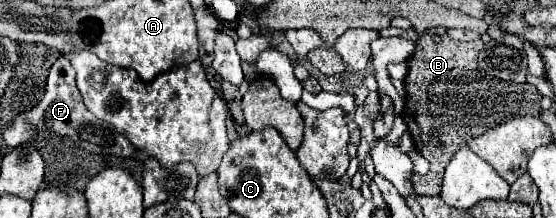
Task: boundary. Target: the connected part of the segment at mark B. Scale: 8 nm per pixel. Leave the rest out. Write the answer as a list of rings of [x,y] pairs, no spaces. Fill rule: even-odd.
[[[438,27],[438,37],[440,43],[436,45],[432,33],[424,31],[414,55],[408,59],[408,75],[404,79],[406,105],[402,119],[414,137],[414,147],[430,163],[426,175],[412,175],[412,187],[418,195],[440,195],[444,169],[468,139],[514,117],[540,115],[540,93],[534,85],[498,81],[486,77],[478,67],[482,39],[468,43],[452,41],[442,27]]]

